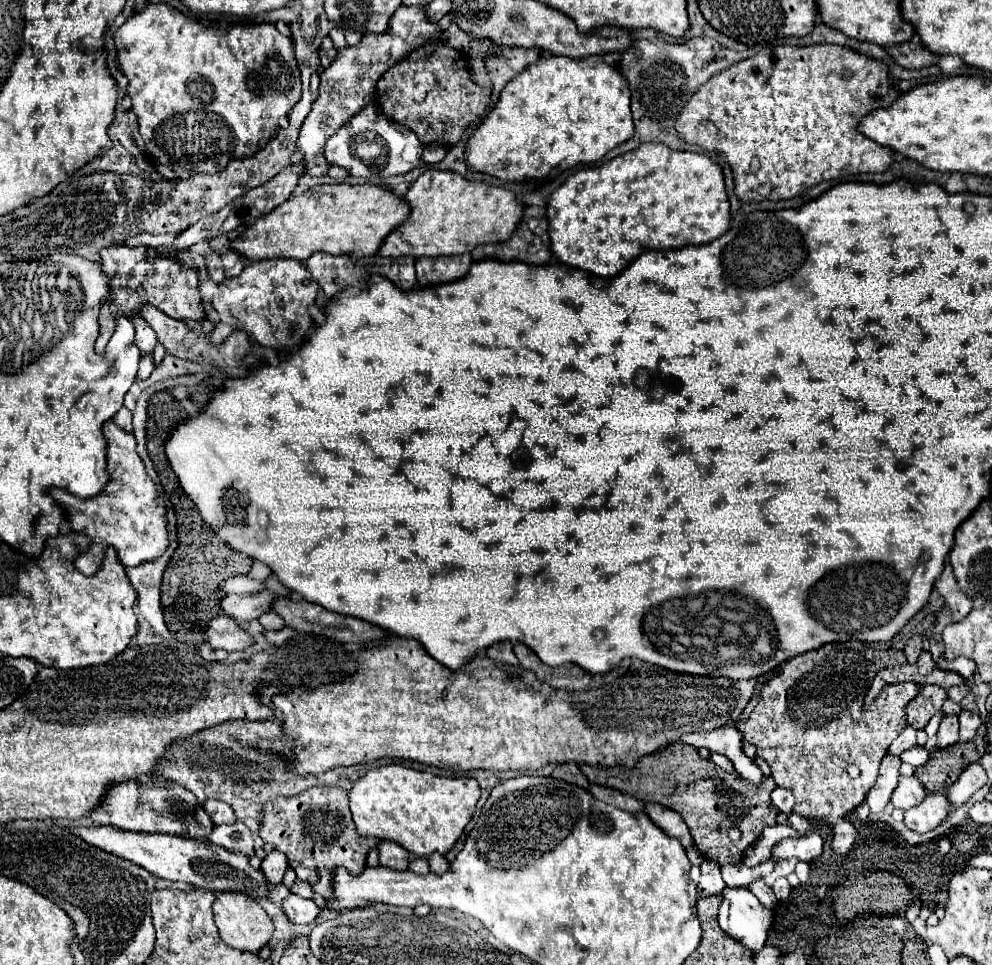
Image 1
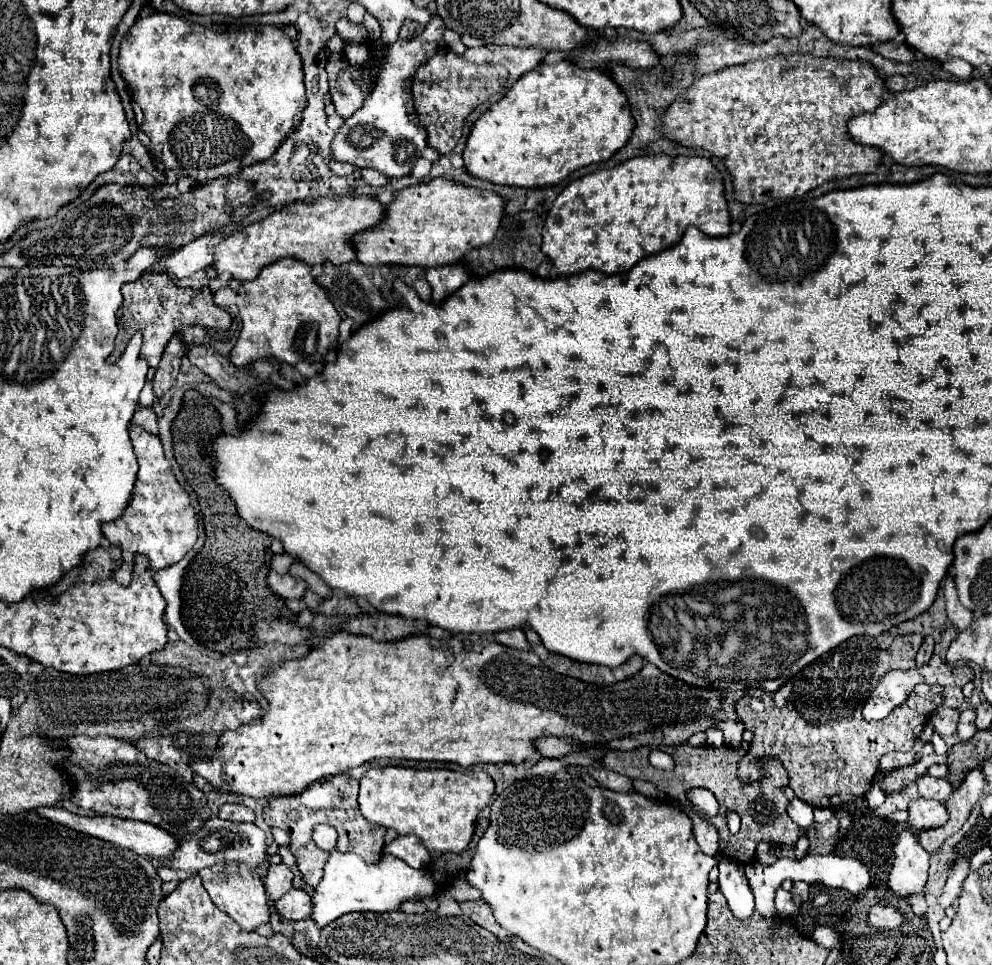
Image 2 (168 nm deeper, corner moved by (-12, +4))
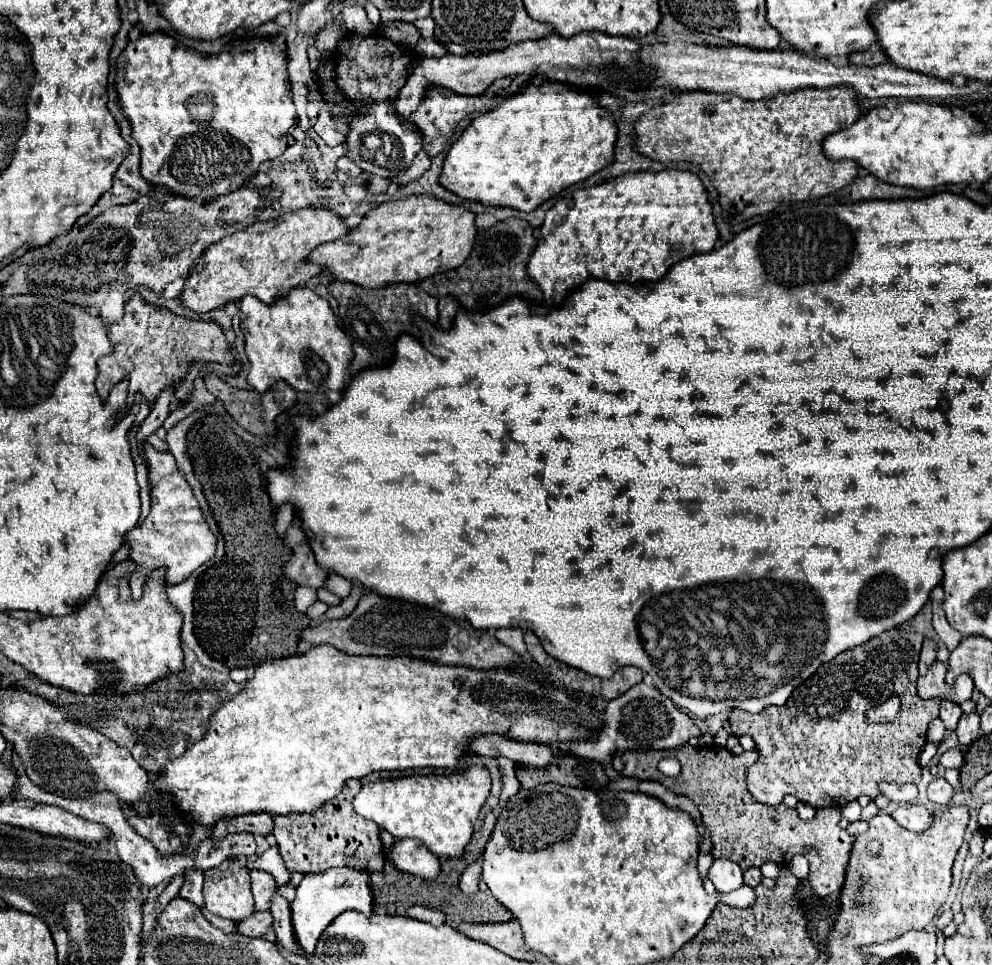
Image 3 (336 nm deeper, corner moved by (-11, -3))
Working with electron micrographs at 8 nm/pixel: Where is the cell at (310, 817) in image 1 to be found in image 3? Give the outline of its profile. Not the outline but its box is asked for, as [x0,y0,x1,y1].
[273,779,385,875]

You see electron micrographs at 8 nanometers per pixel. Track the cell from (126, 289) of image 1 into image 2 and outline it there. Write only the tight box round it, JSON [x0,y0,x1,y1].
[108,274,232,368]

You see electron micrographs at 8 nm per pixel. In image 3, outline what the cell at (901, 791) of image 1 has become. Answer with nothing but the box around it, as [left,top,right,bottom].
[927,777,953,805]

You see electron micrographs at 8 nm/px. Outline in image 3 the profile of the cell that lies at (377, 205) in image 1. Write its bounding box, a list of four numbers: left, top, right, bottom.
[181,207,351,313]

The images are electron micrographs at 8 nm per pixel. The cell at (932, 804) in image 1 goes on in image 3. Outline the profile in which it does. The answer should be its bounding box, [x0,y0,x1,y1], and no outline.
[893,805,933,831]

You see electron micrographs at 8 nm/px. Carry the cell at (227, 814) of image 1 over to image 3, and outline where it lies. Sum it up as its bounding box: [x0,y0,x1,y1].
[211,813,273,839]

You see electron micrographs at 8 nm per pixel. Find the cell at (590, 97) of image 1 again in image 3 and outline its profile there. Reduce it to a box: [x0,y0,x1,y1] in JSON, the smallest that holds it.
[441,81,617,211]

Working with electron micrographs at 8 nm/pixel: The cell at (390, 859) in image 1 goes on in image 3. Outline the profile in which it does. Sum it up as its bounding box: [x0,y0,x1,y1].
[387,839,439,879]

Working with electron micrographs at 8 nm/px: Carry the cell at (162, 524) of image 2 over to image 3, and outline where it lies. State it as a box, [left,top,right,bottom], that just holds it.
[123,443,215,599]

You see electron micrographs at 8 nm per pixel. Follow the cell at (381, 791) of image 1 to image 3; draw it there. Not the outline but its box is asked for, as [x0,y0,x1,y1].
[353,765,491,859]

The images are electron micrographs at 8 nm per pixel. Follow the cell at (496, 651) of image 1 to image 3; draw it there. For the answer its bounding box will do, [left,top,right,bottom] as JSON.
[495,629,527,657]

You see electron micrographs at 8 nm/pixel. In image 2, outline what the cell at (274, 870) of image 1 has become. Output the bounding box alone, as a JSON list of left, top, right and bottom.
[264,862,292,900]

